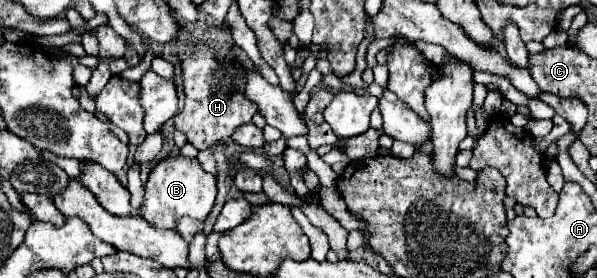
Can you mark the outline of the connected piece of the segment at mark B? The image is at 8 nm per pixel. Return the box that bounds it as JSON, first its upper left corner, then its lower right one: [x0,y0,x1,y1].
[140,155,216,229]

